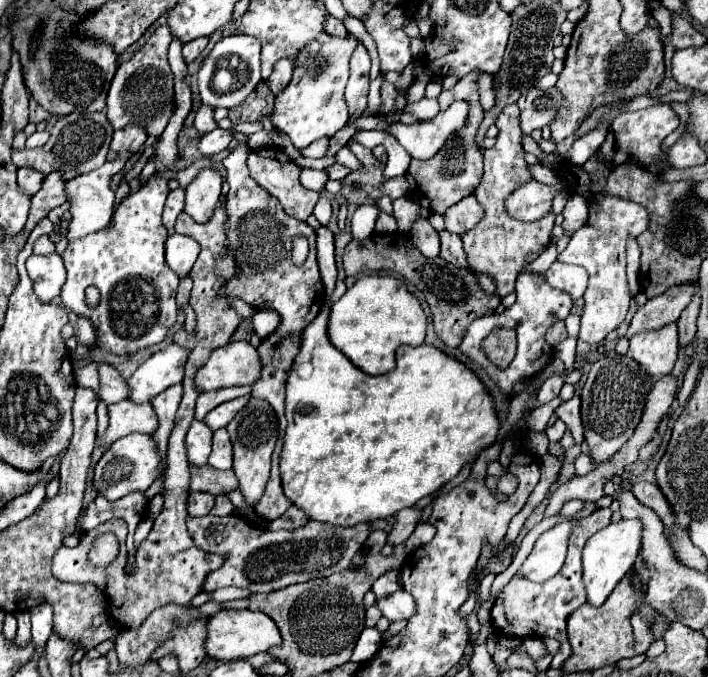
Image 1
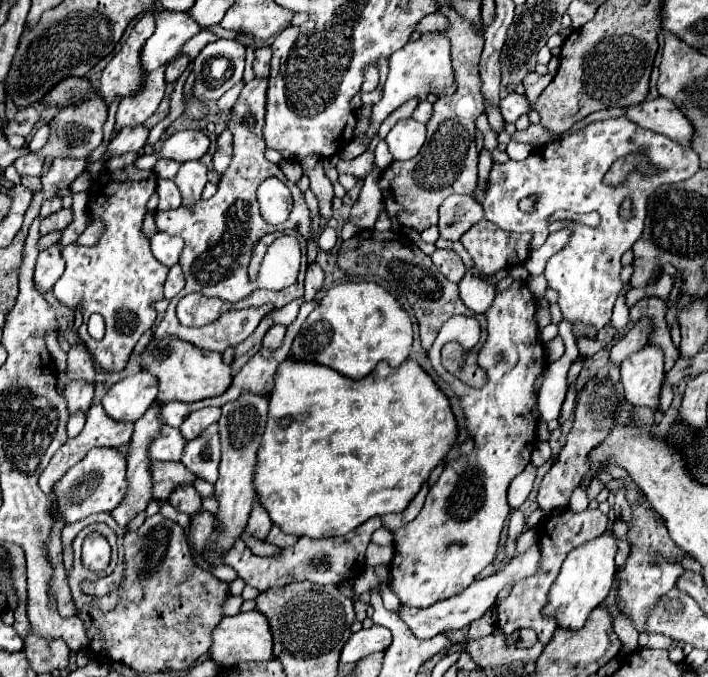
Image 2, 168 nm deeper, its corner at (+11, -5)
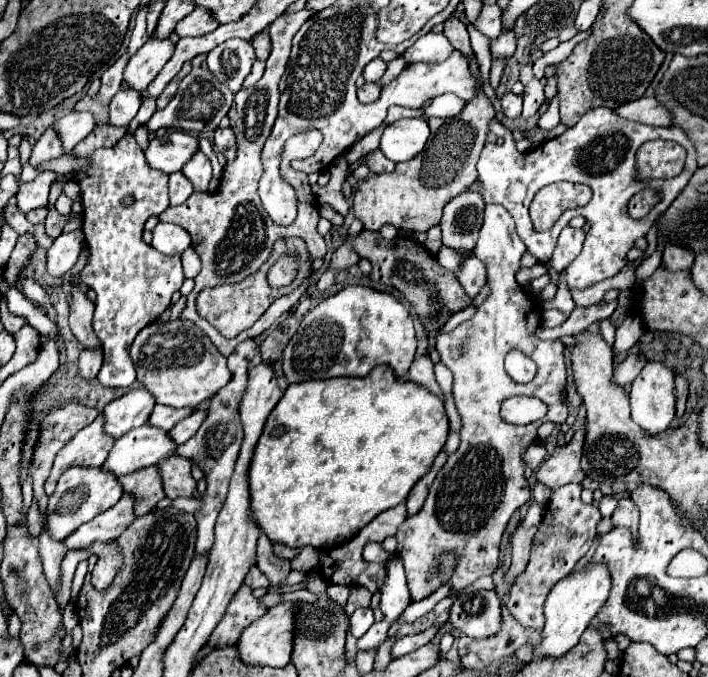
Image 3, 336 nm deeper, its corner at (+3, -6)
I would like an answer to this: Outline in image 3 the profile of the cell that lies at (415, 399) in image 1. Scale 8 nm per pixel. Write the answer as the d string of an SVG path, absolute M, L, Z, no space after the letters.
M375 366L363 378L331 378L331 380L311 380L311 382L293 384L285 390L283 398L277 402L277 408L273 408L273 412L269 414L263 434L253 450L253 458L251 458L249 474L247 474L253 520L267 534L267 538L273 544L279 542L289 548L305 548L305 546L335 548L335 546L341 546L347 540L351 540L353 536L357 536L359 530L363 526L367 526L377 514L381 514L397 504L403 504L407 500L407 494L413 488L413 484L429 472L435 456L439 454L439 450L443 448L443 444L447 440L447 432L449 432L449 420L443 410L443 402L435 394L431 394L425 386L419 386L415 382L397 382L393 370L387 366Z

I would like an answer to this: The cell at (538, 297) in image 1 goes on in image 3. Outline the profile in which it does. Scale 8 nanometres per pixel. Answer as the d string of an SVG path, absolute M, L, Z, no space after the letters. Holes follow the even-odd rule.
M487 204L473 254L485 264L491 292L477 306L471 320L459 324L449 334L437 336L441 362L453 372L453 398L461 416L461 444L437 472L423 508L407 516L395 536L397 554L405 562L405 574L415 602L427 598L441 586L435 562L443 552L457 552L459 556L459 564L447 582L455 588L453 594L497 570L503 530L511 514L531 498L531 488L523 476L525 464L521 454L537 438L537 428L543 422L565 422L567 418L567 404L563 402L567 388L565 344L561 340L545 342L533 336L539 326L541 308L515 280L525 250L523 240L517 236L513 216L499 204ZM509 350L521 350L535 360L537 376L531 382L515 384L507 376L503 362ZM521 394L535 396L547 404L543 420L525 426L513 426L501 420L501 402Z

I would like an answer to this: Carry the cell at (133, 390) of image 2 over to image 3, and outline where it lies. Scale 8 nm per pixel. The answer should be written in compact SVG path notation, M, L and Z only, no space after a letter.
M145 388L131 390L125 396L109 402L103 410L105 434L109 434L111 438L117 440L125 432L143 426L149 420L153 406L155 406L153 396Z

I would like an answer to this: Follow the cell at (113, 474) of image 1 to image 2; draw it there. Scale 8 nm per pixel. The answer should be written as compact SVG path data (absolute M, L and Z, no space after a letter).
M115 447L91 449L85 455L85 459L73 465L63 475L63 479L59 479L53 487L53 493L57 497L57 509L63 515L65 523L85 519L93 513L113 511L113 507L117 507L125 497L125 491L127 491L127 459Z

